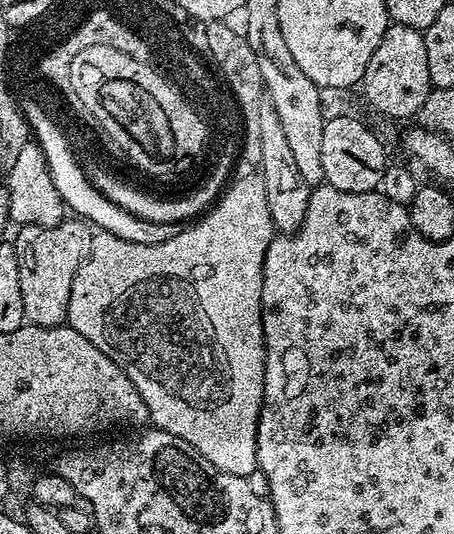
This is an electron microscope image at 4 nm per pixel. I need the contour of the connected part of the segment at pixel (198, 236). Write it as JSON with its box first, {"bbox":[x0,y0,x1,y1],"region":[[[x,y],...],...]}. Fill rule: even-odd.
{"bbox":[67,175,274,478],"region":[[[259,175],[252,180],[240,180],[236,188],[231,186],[232,193],[224,198],[224,204],[219,206],[215,214],[208,215],[208,220],[200,223],[200,228],[186,230],[183,235],[175,235],[166,242],[154,245],[139,245],[136,242],[123,241],[114,234],[103,231],[93,231],[90,254],[86,262],[78,270],[74,278],[74,290],[70,290],[70,306],[68,307],[67,323],[82,338],[94,342],[106,358],[110,358],[134,382],[138,394],[142,394],[142,402],[148,407],[148,420],[153,425],[178,438],[182,442],[190,442],[208,464],[213,464],[219,472],[234,474],[245,478],[251,477],[251,472],[257,471],[256,466],[256,431],[260,407],[264,401],[264,331],[262,330],[262,266],[266,258],[266,250],[270,246],[274,229],[270,218],[270,206],[266,206],[266,186]]]}

